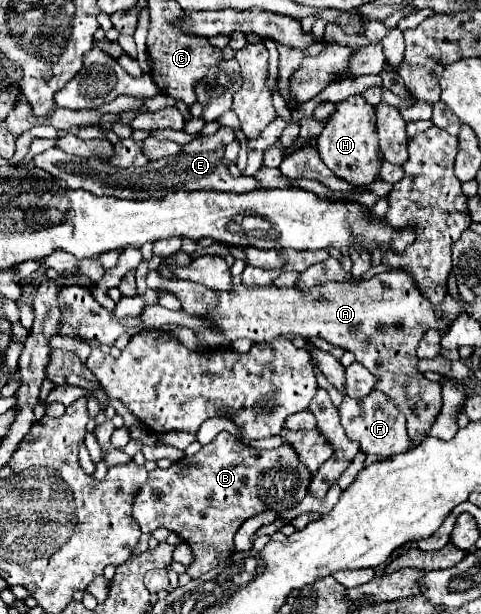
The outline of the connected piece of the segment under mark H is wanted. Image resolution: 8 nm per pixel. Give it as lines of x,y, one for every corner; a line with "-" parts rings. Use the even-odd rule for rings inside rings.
349,97
347,101
337,103
337,111
329,117
329,123
323,127
317,149
323,163
343,181
361,187
375,181
379,175
379,159
377,159
377,131
375,131
375,109
361,97

